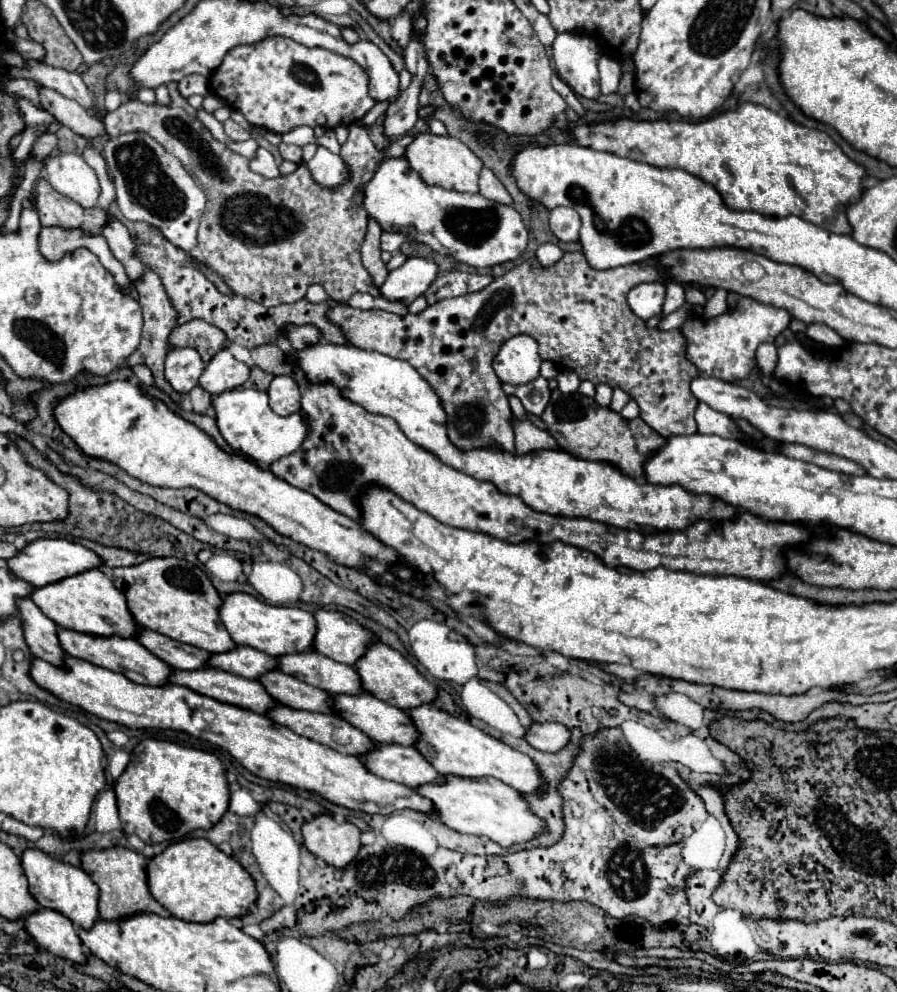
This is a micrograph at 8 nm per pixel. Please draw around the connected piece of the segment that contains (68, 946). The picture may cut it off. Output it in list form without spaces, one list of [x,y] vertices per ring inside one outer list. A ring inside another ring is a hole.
[[[39,908],[35,914],[27,916],[25,928],[39,948],[75,964],[87,962],[87,952],[77,936],[75,924],[61,912]]]

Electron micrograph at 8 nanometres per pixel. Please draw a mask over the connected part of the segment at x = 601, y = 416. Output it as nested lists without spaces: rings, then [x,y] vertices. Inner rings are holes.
[[[553,390],[541,420],[547,424],[547,430],[557,444],[569,454],[583,460],[613,464],[633,480],[643,478],[643,462],[665,444],[665,438],[653,432],[653,428],[649,428],[641,418],[625,422],[611,408],[601,408],[593,398],[581,396],[579,392],[561,394],[559,390]]]

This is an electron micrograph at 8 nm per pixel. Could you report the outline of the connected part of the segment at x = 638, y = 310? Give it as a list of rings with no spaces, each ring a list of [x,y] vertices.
[[[661,282],[637,284],[627,294],[629,308],[641,320],[649,320],[653,316],[659,316],[661,314],[661,308],[663,308],[663,302],[665,302],[665,286]]]

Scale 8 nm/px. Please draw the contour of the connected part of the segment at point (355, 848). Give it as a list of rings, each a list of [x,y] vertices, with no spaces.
[[[315,816],[303,824],[305,848],[333,868],[347,868],[361,848],[361,832],[355,824],[337,824],[331,816]]]

